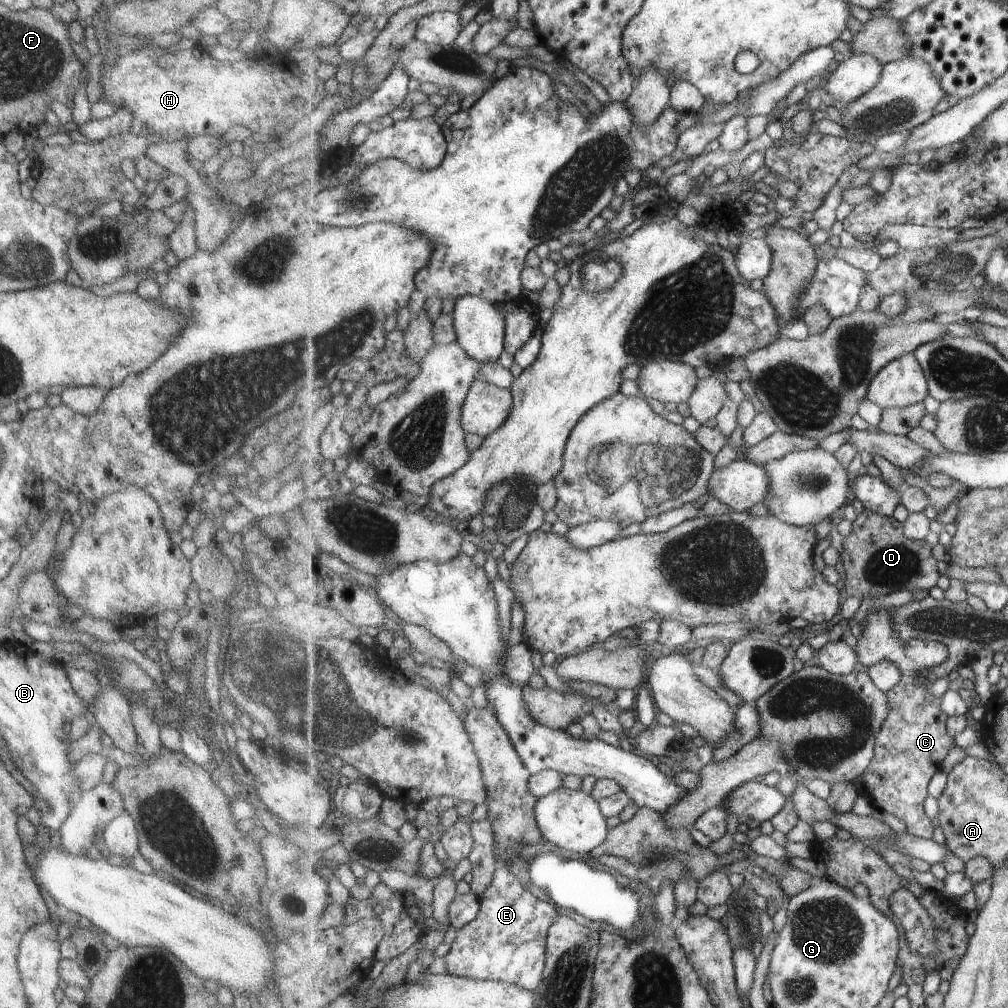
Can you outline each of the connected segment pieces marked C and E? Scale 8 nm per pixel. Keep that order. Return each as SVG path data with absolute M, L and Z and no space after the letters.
M902 680L886 693L890 702L889 714L877 734L874 760L862 774L869 806L896 816L905 824L907 833L931 839L933 838L933 822L925 814L923 806L925 806L925 800L929 798L927 792L929 782L941 770L941 762L945 760L945 756L954 746L954 736L948 731L949 715L942 709L941 696L933 696L923 685Z
M505 866L499 867L495 871L491 886L489 886L489 888L486 890L486 893L479 898L482 908L480 910L479 916L476 919L473 919L470 923L467 923L461 930L457 931L456 938L451 944L451 949L445 956L447 972L452 975L457 975L458 977L469 977L482 981L501 981L503 983L518 986L519 988L525 989L526 991L535 991L544 977L544 970L546 967L548 953L547 939L549 929L551 928L551 925L560 917L559 912L557 912L557 908L555 908L551 902L537 898L537 896L535 896L535 894L533 894L533 892L531 892L531 890L529 890L527 887L525 888L525 886L523 886L523 882L521 882L521 880L519 880L519 878L517 878L517 876Z

